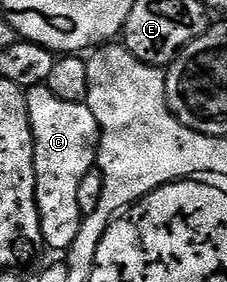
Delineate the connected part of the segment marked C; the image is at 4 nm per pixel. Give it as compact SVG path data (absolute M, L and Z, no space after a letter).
M45 86L26 92L28 118L34 135L34 177L36 202L42 219L42 242L47 249L66 254L76 234L80 233L83 215L79 207L79 187L88 171L98 163L98 123L85 102L64 102Z

